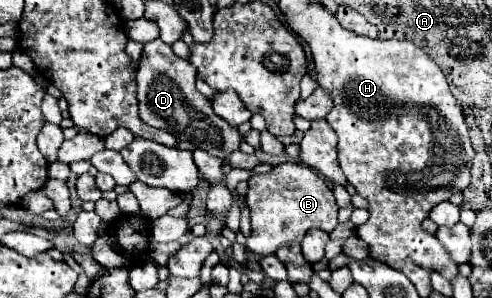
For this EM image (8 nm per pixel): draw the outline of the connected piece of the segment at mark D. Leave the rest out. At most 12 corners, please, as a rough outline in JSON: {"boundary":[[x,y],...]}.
{"boundary":[[162,39],[144,45],[140,119],[222,161],[238,129]]}

